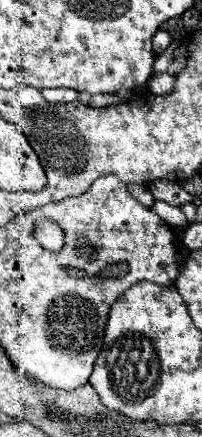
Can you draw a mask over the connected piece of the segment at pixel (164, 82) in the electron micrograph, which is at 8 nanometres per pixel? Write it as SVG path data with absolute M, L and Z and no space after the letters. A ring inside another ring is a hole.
M156 74L150 82L148 82L148 88L152 94L158 94L158 96L164 96L164 94L170 94L172 88L174 88L174 78L170 74Z

